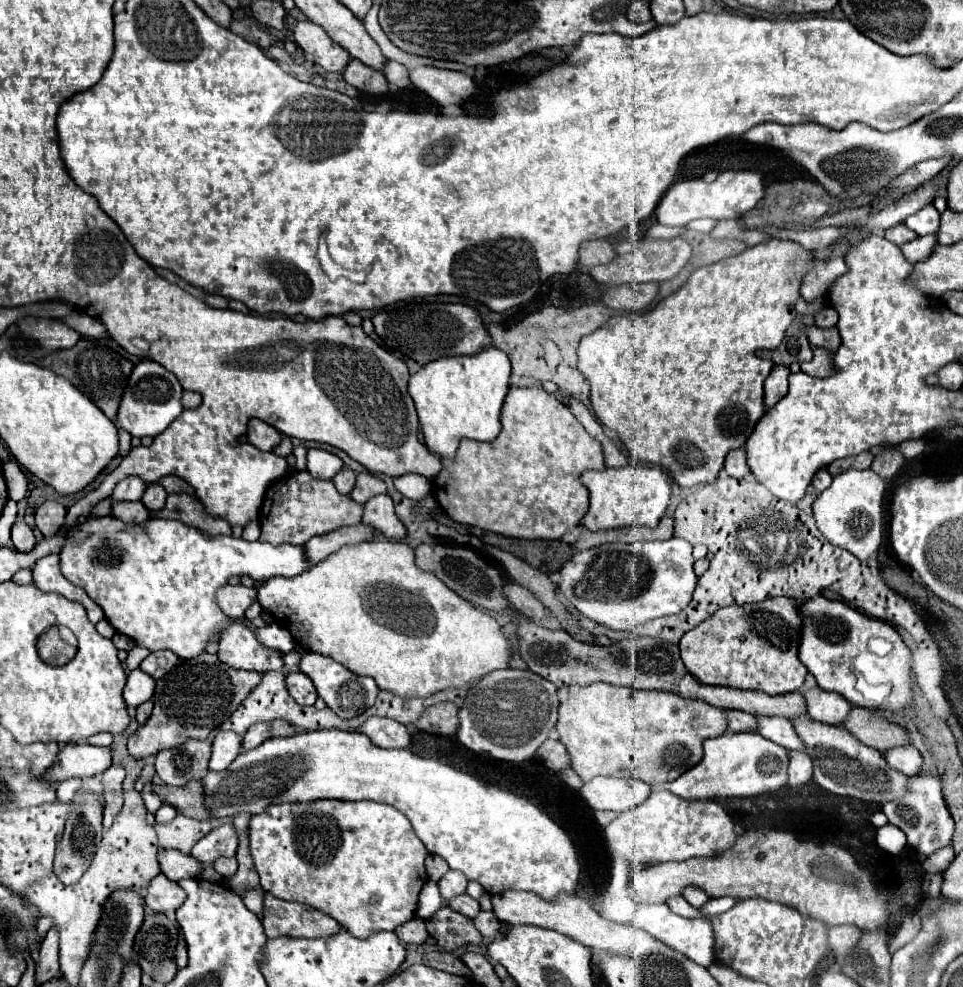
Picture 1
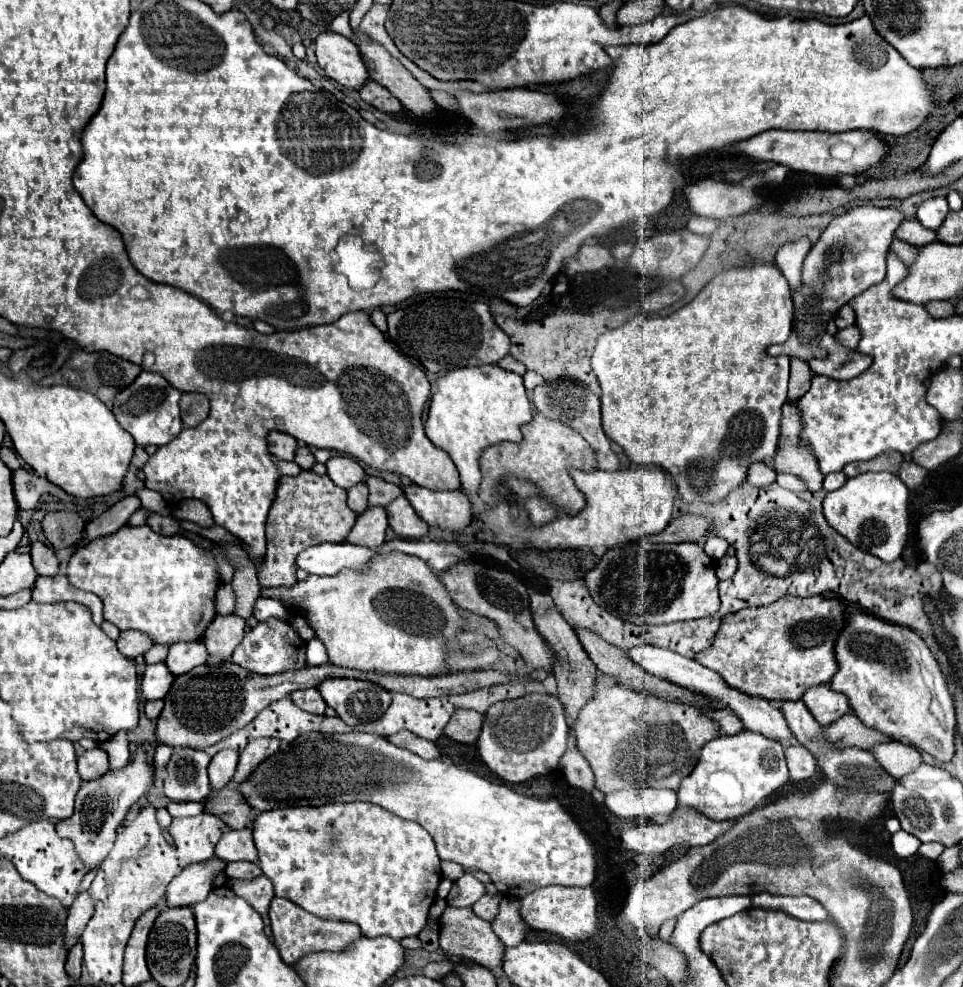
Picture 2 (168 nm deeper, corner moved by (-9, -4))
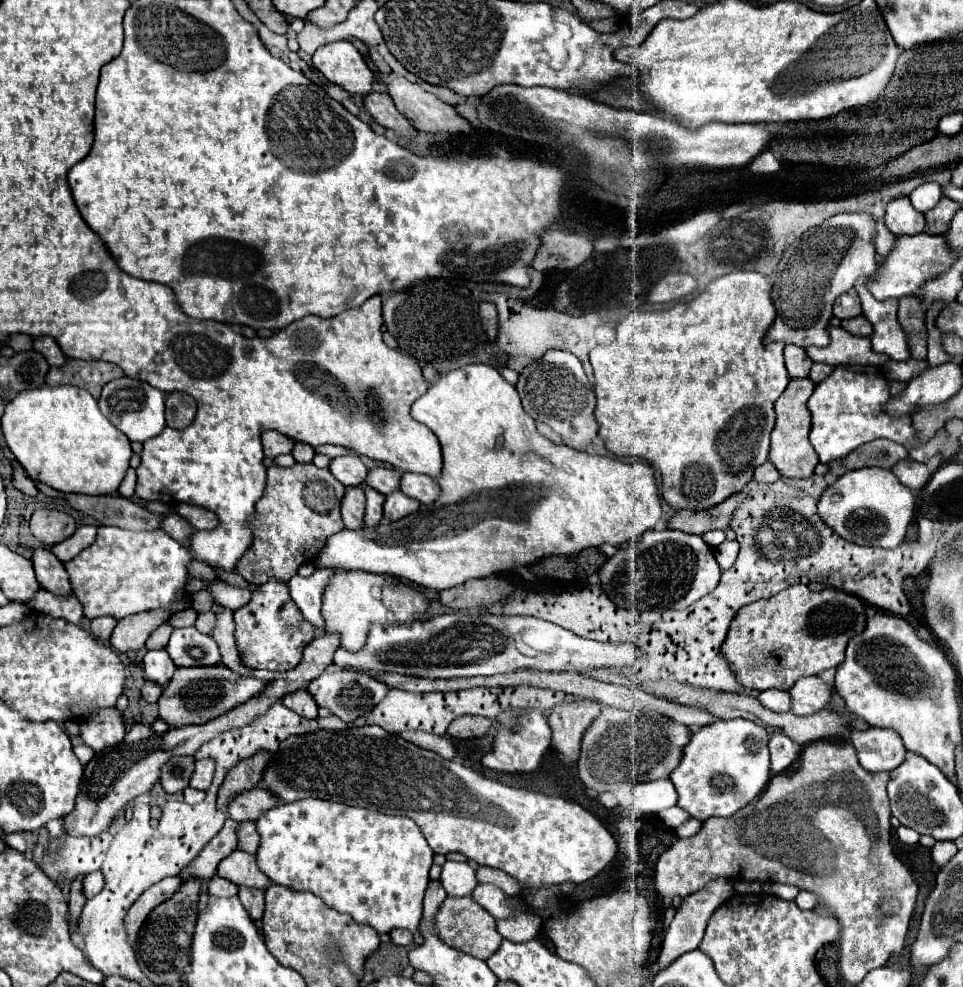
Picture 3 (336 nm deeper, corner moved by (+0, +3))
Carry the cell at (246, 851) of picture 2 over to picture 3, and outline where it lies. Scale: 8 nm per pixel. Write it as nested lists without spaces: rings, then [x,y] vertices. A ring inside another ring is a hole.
[[[239,823],[239,849],[247,853],[257,853],[259,833],[255,823]]]

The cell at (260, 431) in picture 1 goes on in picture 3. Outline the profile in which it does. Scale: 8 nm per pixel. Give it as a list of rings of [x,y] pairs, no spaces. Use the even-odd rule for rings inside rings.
[[[277,431],[263,433],[263,451],[265,451],[265,457],[269,457],[269,459],[275,459],[283,453],[291,453],[293,445],[295,445],[293,439],[289,439]]]

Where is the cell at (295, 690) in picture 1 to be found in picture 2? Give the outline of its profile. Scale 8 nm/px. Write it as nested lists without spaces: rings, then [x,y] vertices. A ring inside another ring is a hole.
[[[318,688],[296,690],[296,692],[292,692],[292,700],[298,708],[312,712],[312,714],[324,714],[324,710],[326,710],[326,702],[322,700]]]

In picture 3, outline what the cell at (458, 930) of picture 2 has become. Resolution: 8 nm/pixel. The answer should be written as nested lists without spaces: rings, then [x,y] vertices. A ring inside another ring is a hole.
[[[447,897],[441,905],[441,909],[437,909],[435,917],[433,917],[433,933],[445,941],[449,947],[469,953],[477,959],[489,959],[501,945],[503,937],[499,935],[497,927],[495,927],[495,917],[491,913],[487,913],[479,903],[473,901],[473,897]]]

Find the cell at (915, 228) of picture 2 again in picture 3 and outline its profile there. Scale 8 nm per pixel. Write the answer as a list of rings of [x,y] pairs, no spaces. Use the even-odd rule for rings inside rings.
[[[895,197],[887,203],[885,225],[893,235],[917,235],[925,229],[925,217],[919,213],[909,197]]]

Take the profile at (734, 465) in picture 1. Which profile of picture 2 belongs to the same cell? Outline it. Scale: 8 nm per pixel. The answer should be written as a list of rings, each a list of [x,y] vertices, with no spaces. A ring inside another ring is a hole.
[[[754,462],[748,468],[746,474],[746,482],[754,484],[754,486],[764,486],[764,484],[772,484],[774,478],[774,468],[768,468],[764,462]]]

